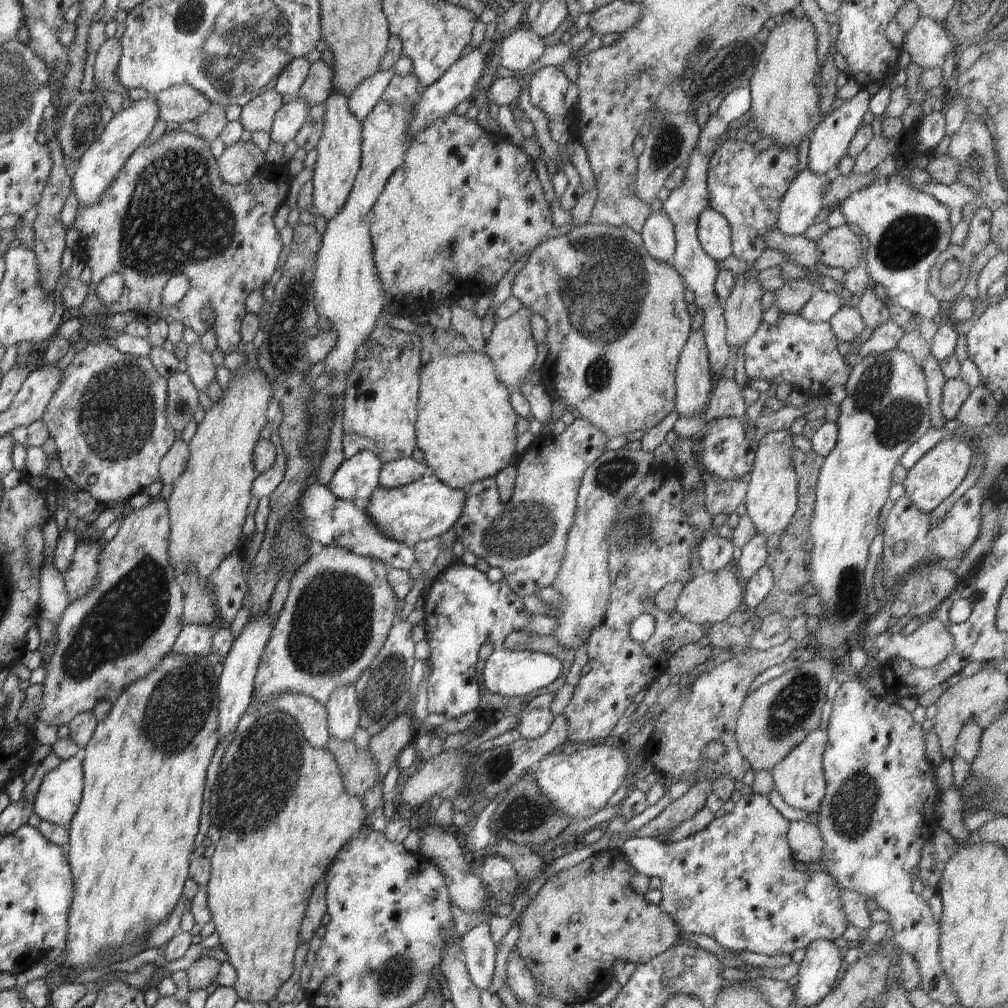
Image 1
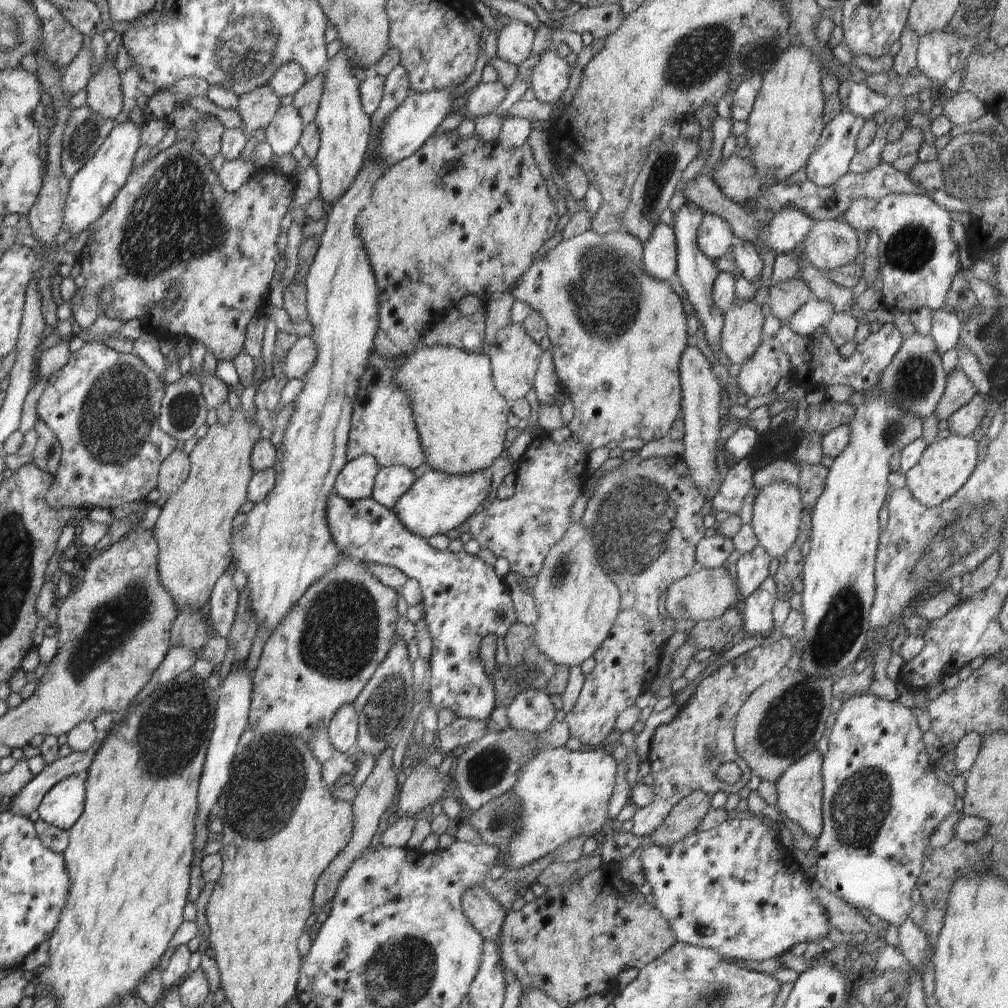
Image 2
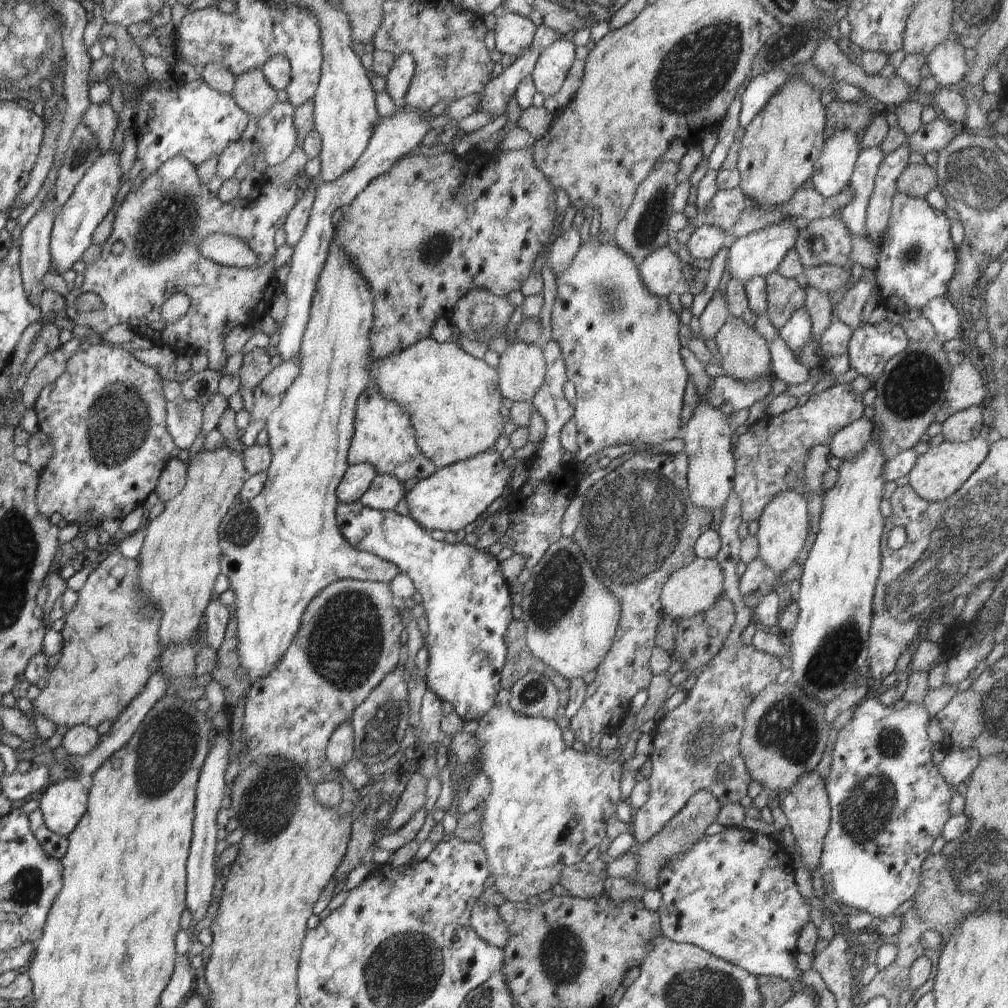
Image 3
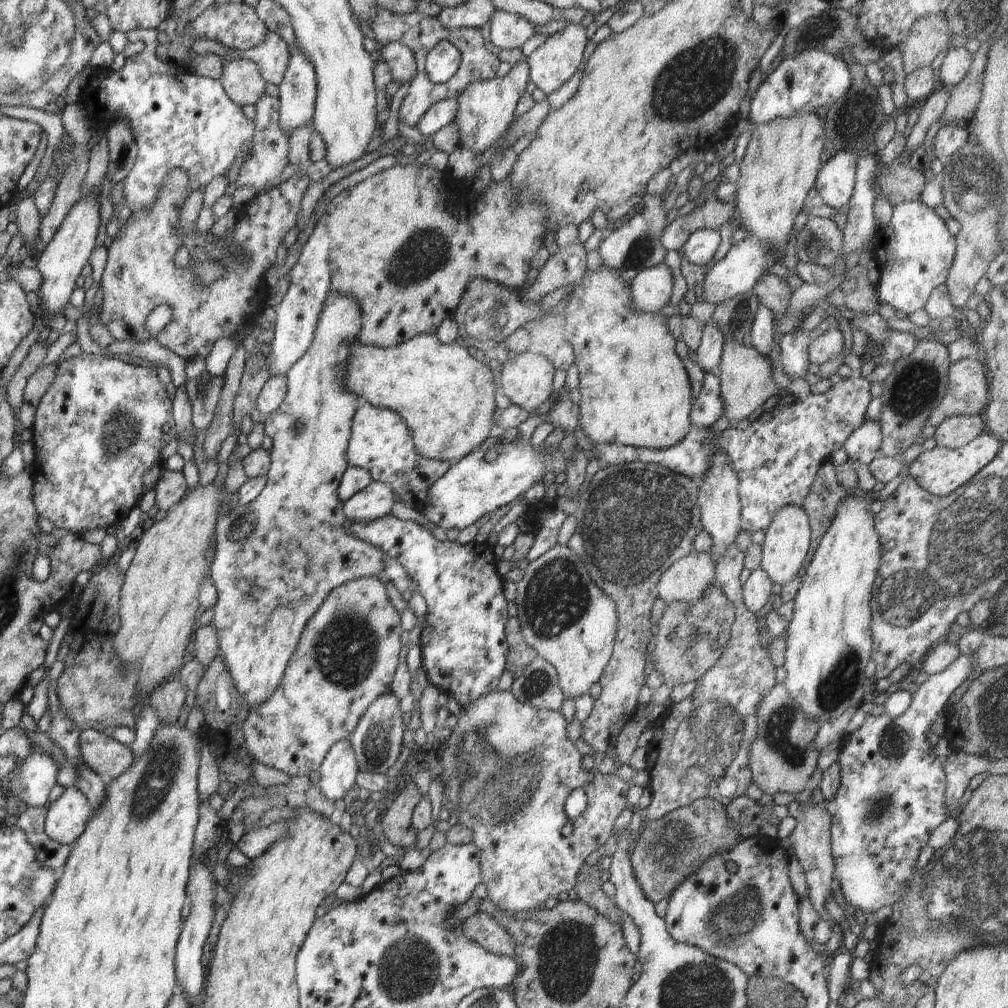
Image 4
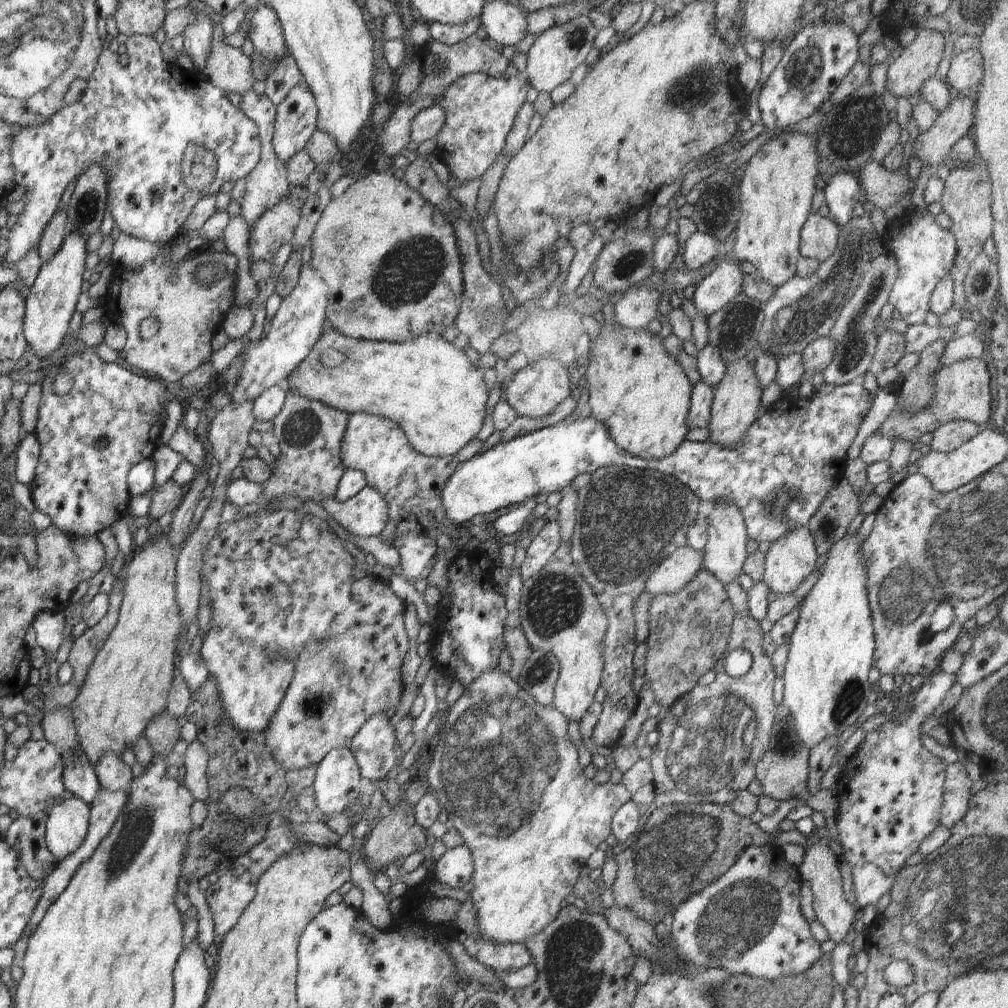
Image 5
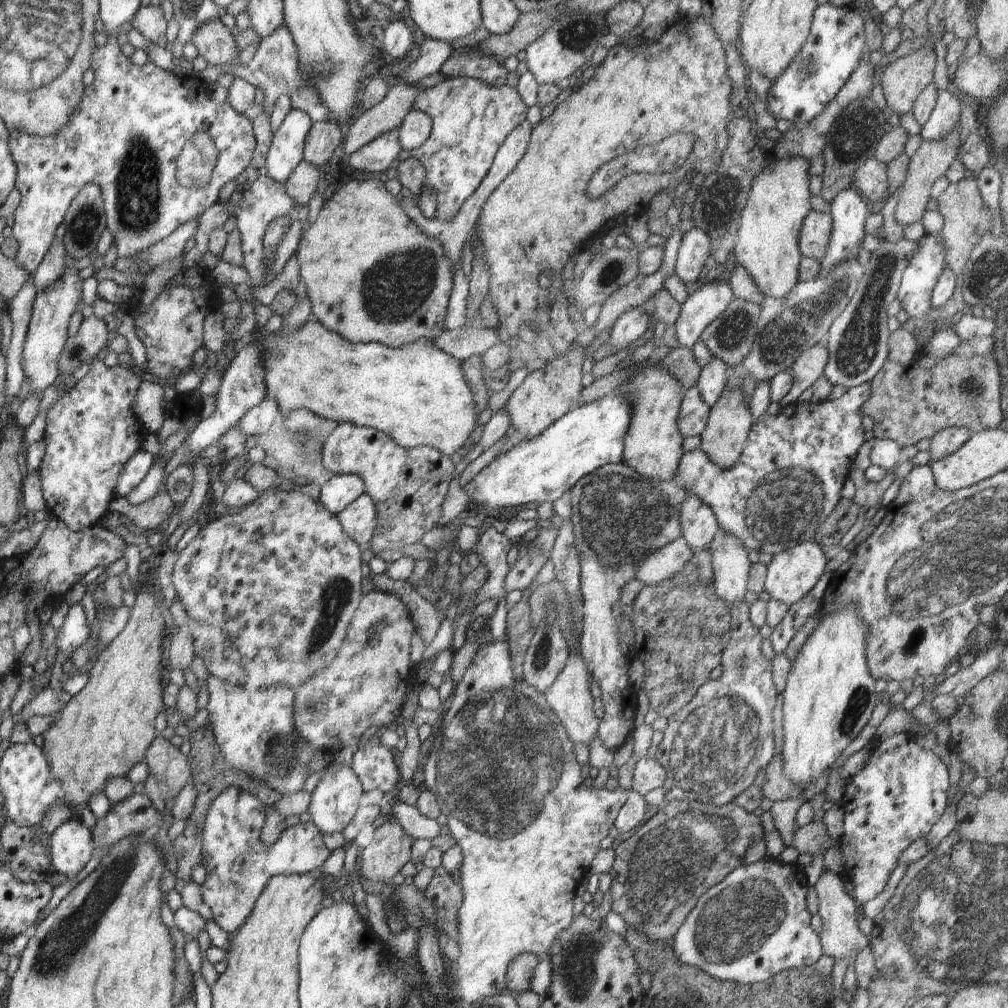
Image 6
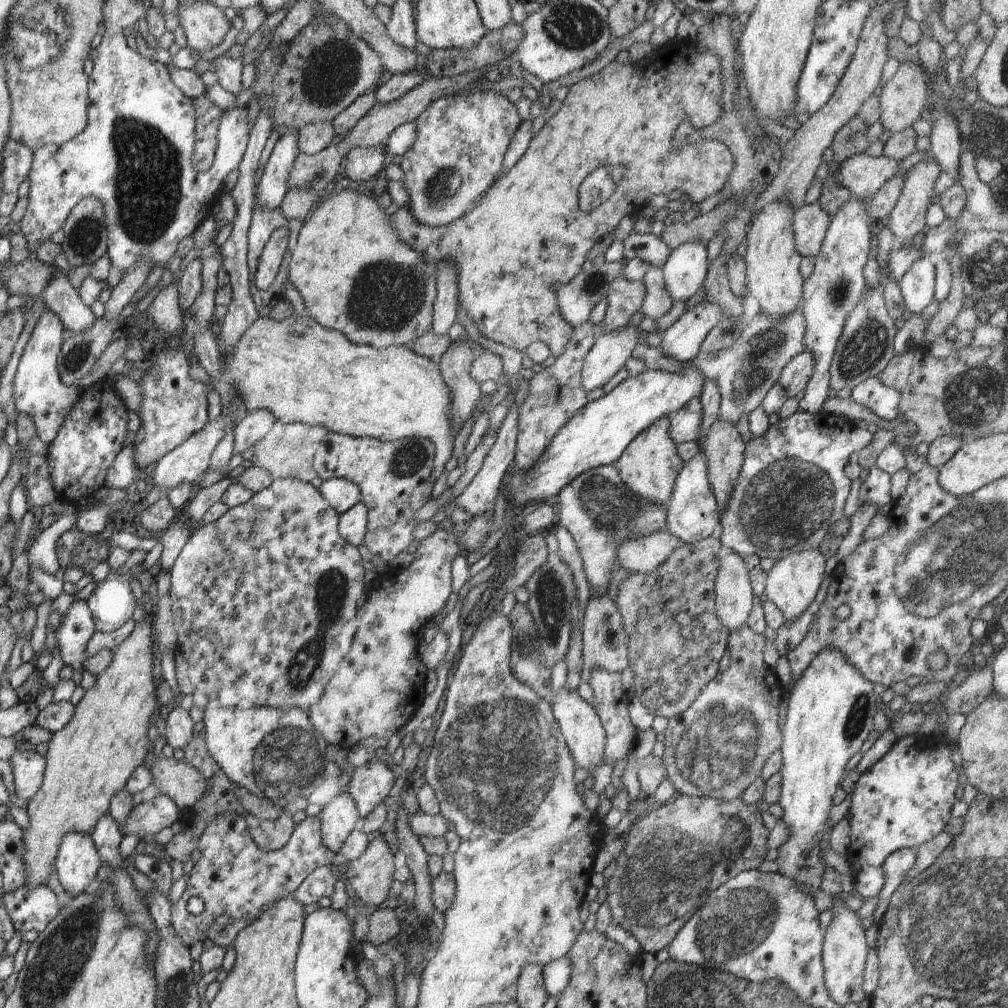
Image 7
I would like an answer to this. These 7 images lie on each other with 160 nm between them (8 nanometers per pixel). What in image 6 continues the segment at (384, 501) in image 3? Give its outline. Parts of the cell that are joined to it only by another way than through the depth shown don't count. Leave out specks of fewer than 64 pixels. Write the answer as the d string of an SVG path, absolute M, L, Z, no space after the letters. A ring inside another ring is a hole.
M368 494L356 498L336 516L342 531L356 544L363 547L372 539L376 529L376 506Z

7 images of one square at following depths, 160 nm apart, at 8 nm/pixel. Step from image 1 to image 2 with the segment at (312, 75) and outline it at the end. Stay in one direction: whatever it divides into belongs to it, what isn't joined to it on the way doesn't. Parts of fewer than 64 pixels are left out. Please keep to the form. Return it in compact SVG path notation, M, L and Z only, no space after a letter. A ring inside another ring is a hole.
M318 73L313 78L309 78L302 88L293 94L294 99L291 104L300 113L304 126L315 119L323 95L324 83L325 73Z

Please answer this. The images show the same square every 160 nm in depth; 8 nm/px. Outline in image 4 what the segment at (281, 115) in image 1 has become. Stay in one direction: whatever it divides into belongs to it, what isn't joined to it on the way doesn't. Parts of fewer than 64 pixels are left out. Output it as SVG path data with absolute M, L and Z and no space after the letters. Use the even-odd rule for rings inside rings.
M262 96L254 106L256 108L256 116L253 119L256 126L253 140L254 150L252 150L252 156L245 158L236 183L239 187L252 187L256 195L259 195L264 194L267 184L271 183L288 166L289 136L286 136L286 132L278 124L278 108L280 107L278 97Z

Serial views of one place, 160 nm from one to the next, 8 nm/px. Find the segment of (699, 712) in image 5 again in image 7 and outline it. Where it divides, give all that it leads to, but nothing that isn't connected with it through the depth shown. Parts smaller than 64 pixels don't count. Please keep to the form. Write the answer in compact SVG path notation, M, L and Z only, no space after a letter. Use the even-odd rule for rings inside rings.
M742 626L738 628L736 632L729 632L729 640L727 642L727 653L730 656L730 666L726 670L721 671L717 676L710 680L706 687L702 688L700 696L692 702L692 705L686 712L682 712L682 715L674 716L668 720L668 728L664 730L664 756L662 758L664 766L667 772L667 780L670 780L674 784L674 788L679 795L691 795L696 797L714 797L721 799L722 801L735 800L741 797L744 790L756 780L761 777L761 771L764 767L766 760L777 750L781 750L782 743L782 730L778 726L779 719L779 706L782 698L785 696L784 687L777 678L777 675L773 672L773 669L769 668L763 660L763 651L765 650L764 636L760 634L754 634L748 626Z

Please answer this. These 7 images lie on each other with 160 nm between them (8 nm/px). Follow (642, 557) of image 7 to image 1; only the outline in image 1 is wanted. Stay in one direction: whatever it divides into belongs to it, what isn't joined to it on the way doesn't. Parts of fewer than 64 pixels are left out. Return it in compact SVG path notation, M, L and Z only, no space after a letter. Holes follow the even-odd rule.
M726 569L712 573L696 572L679 595L675 612L680 614L683 620L696 625L723 622L730 614L738 611L744 599L743 583L736 578L734 570Z

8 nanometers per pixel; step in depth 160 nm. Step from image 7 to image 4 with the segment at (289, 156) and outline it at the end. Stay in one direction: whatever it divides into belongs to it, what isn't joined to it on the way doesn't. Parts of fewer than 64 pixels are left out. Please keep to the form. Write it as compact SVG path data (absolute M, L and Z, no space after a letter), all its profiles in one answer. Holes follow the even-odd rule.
M296 47L289 57L283 82L279 85L278 124L286 132L286 136L296 132L296 128L313 122L317 98L316 82L312 64L308 64L304 52Z

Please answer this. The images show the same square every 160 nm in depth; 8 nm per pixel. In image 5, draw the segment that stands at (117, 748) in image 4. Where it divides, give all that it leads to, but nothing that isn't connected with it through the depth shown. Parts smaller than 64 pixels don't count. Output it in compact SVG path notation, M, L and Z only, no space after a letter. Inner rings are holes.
M106 752L93 766L98 782L110 792L127 793L134 780L131 768L118 758L114 752Z

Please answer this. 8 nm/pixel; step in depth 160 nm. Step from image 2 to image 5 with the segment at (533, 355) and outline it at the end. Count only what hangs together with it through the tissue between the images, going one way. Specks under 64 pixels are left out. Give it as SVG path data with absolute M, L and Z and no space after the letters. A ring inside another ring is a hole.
M540 359L537 362L528 364L526 368L515 372L514 379L504 385L506 402L521 417L541 419L552 414L560 402L564 401L570 394L571 372L567 370L565 364L560 364L558 360Z

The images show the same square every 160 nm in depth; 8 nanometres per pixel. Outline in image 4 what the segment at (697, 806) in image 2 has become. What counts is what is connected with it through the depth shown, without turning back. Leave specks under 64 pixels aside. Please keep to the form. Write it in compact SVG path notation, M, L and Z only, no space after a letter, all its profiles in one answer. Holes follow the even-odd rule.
M710 797L696 799L661 819L648 821L642 834L635 838L634 850L628 852L646 898L654 904L662 898L670 898L674 889L710 855L732 848L742 838L738 831L739 826L730 826L725 806Z

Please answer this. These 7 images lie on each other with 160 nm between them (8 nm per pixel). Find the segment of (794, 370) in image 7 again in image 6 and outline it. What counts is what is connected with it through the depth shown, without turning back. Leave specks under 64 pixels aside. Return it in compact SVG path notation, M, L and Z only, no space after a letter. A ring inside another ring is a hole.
M821 342L804 350L796 358L790 370L792 370L792 385L790 392L784 396L780 401L782 407L797 402L800 395L824 375L824 370L827 366L829 353L826 348L825 342Z

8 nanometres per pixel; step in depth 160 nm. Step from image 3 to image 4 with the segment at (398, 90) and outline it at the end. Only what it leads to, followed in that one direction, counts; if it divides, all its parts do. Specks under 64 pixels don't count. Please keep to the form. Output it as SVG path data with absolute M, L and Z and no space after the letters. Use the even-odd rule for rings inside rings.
M390 42L386 46L379 47L382 52L384 64L390 68L393 80L405 83L416 75L416 60L414 54L405 45Z

